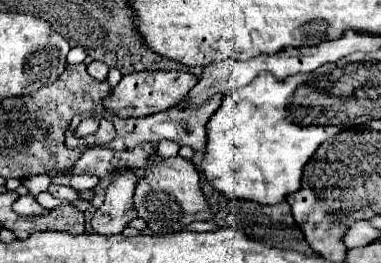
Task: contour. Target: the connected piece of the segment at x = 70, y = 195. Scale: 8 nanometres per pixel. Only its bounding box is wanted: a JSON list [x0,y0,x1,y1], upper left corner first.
[47,184,79,200]

